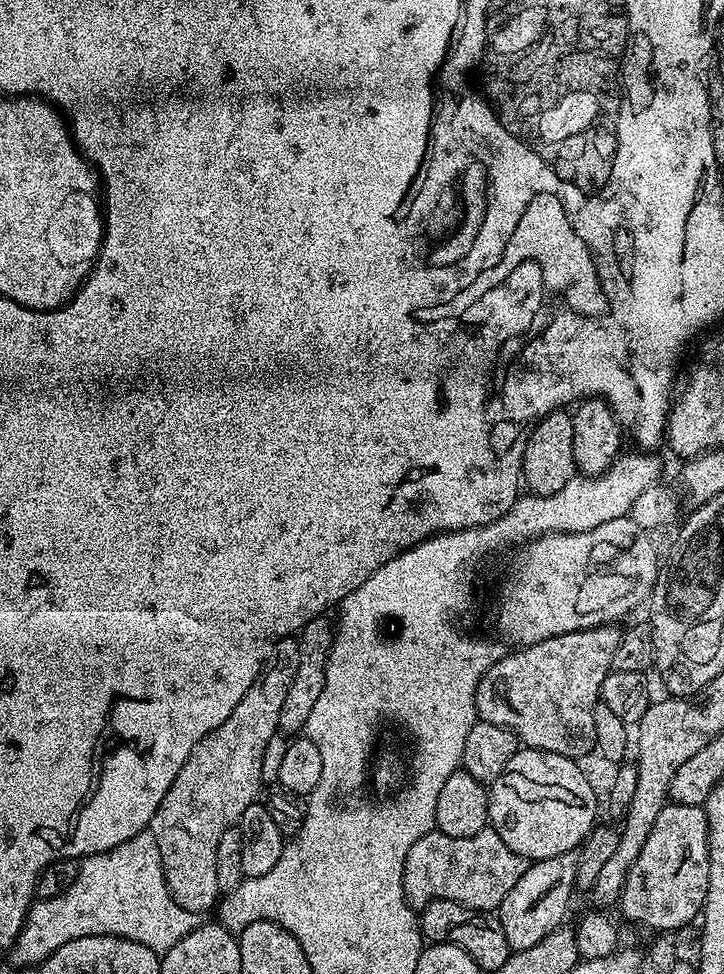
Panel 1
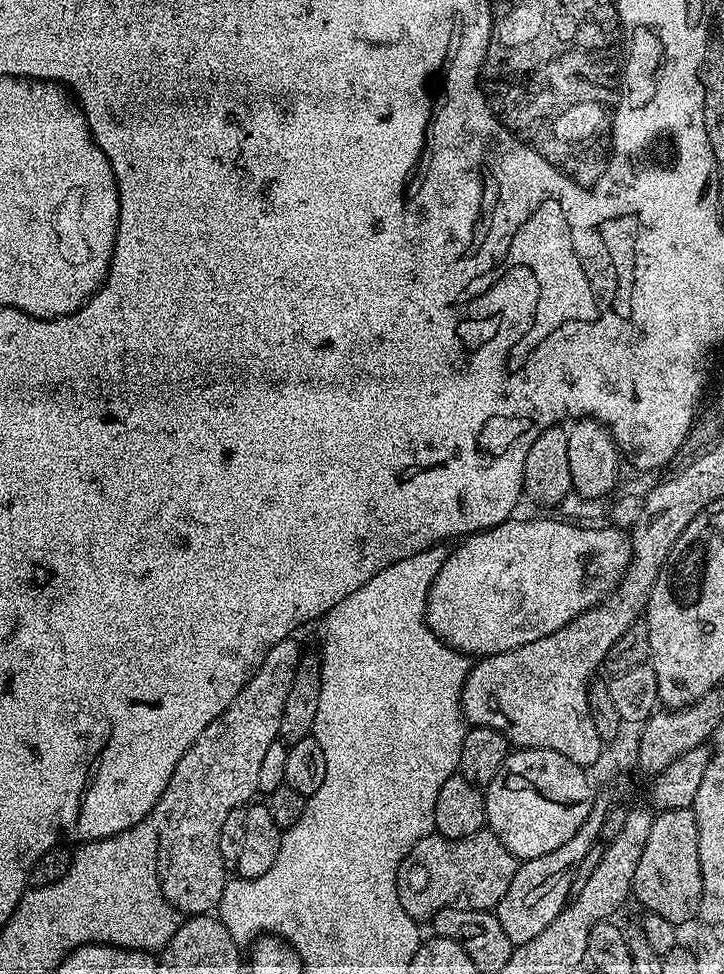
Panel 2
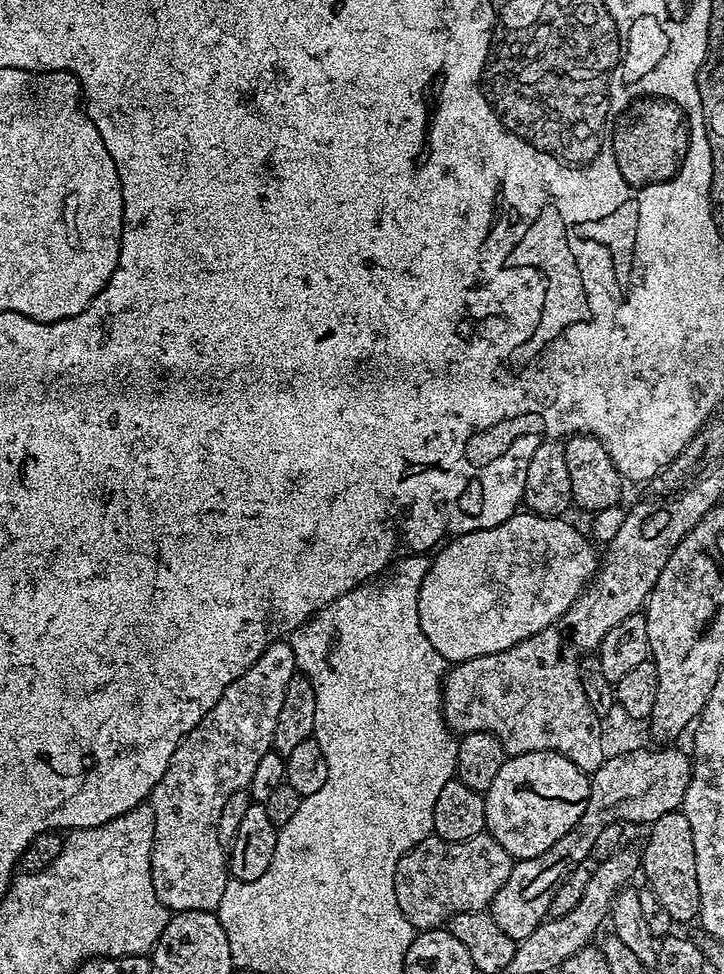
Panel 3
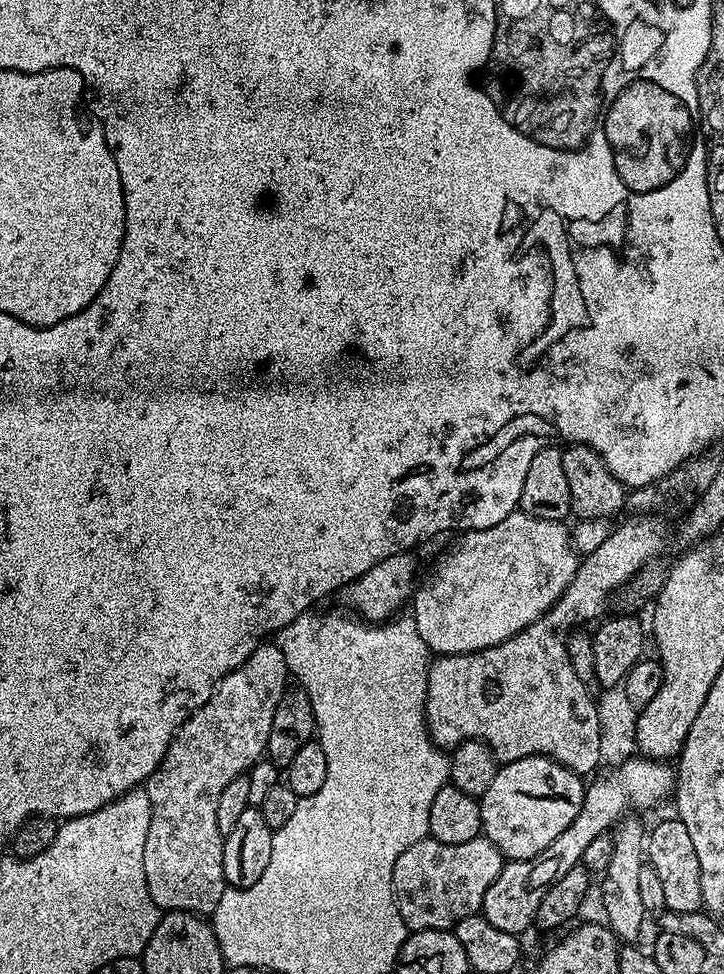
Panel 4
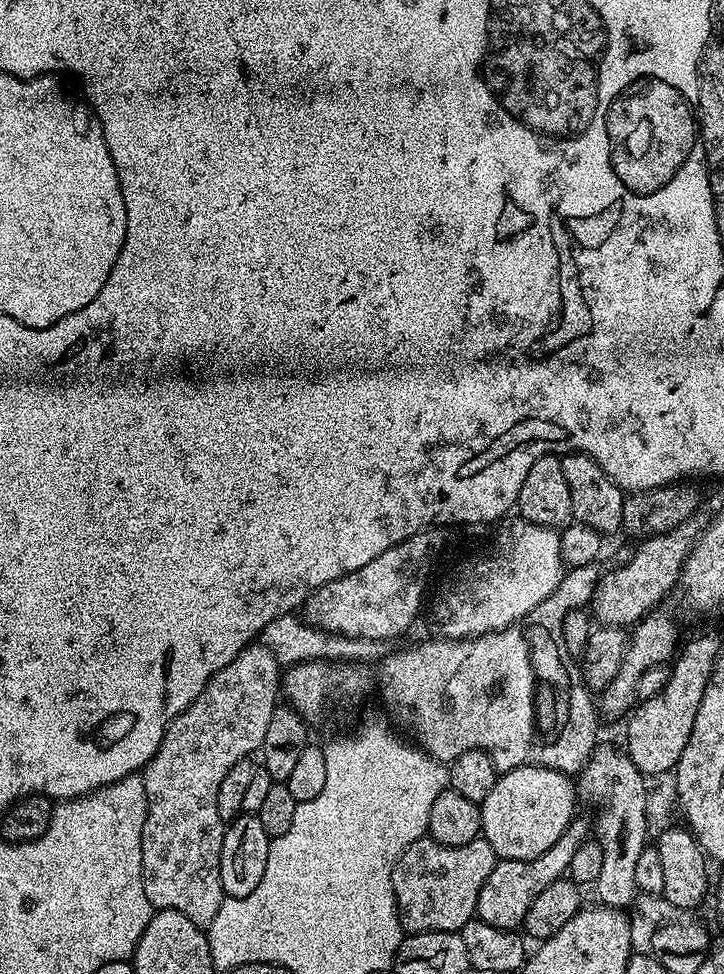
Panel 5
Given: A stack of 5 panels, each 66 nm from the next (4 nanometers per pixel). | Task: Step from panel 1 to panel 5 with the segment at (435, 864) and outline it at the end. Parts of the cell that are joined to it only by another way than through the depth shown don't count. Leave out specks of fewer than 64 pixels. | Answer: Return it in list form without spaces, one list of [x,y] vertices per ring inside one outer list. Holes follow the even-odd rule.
[[[431,838],[414,842],[400,855],[392,875],[396,910],[405,933],[459,932],[467,920],[476,916],[482,882],[490,878],[498,857],[490,842],[477,838],[466,846],[446,846]]]

